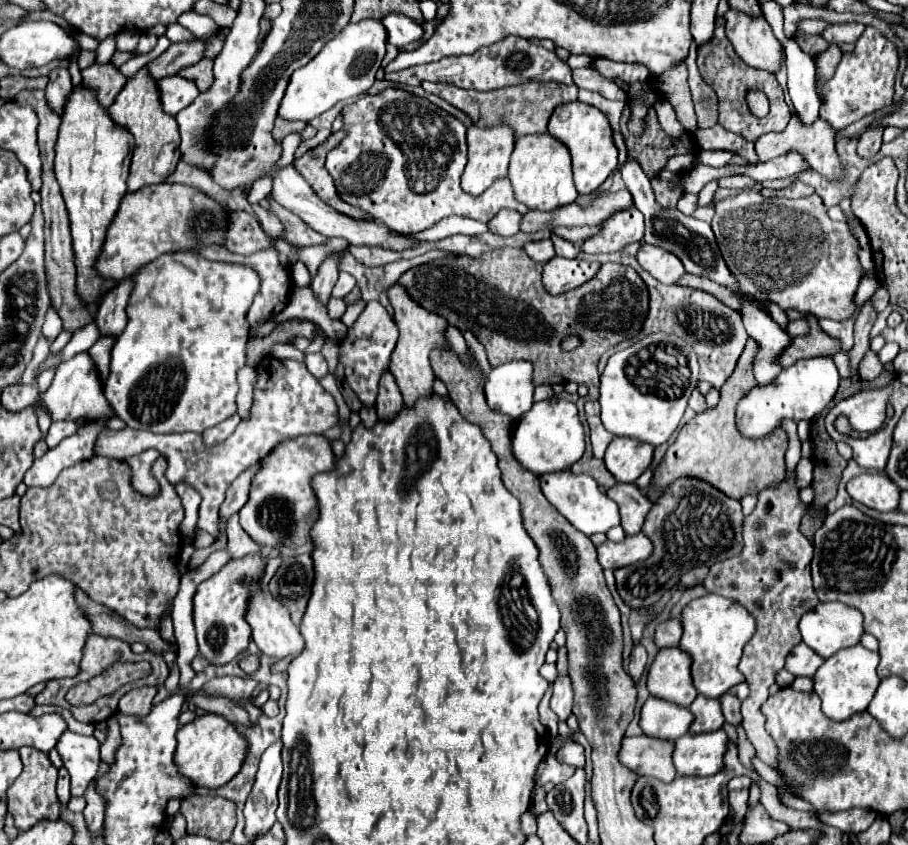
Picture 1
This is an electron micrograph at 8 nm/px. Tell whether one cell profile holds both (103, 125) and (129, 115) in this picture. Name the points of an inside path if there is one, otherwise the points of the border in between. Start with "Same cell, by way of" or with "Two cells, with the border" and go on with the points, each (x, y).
Two cells, with the border (108, 108), (111, 117), (119, 125), (127, 127), (134, 137), (130, 175), (127, 181), (128, 192)

